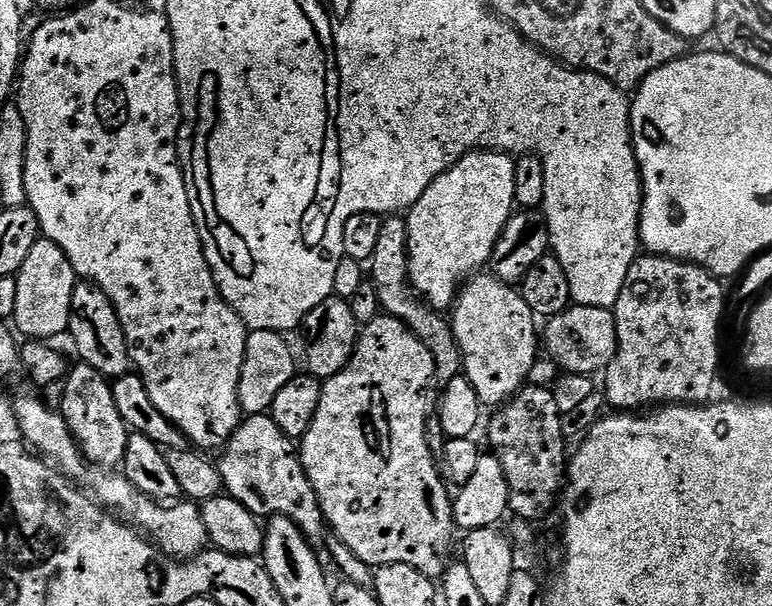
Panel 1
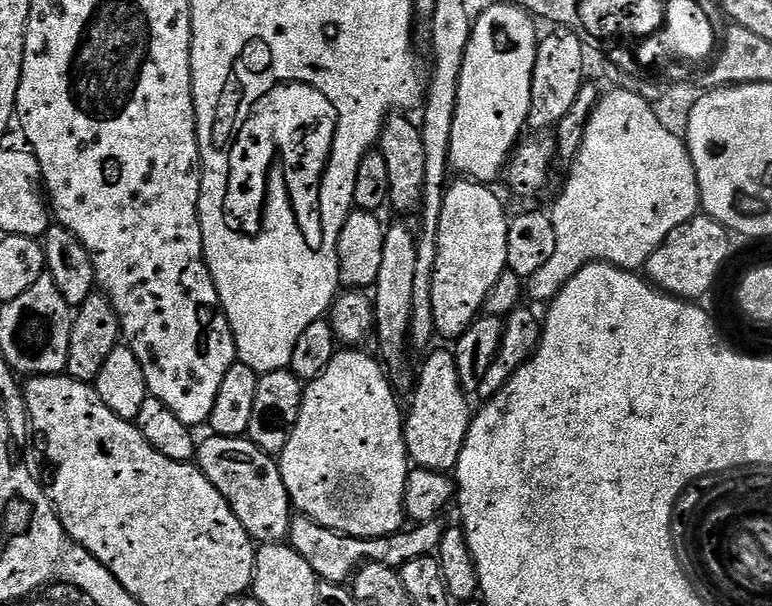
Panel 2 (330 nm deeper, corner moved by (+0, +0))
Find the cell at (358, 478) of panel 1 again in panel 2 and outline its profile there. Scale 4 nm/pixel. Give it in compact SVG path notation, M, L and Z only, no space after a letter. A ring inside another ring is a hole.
M340 350L333 356L332 361L320 371L314 380L307 381L302 398L302 406L298 414L298 422L294 422L294 430L280 451L278 463L282 482L286 482L288 496L292 499L292 507L297 513L309 516L316 524L329 528L346 536L355 536L357 540L376 540L379 536L393 536L395 532L405 527L404 491L406 478L410 471L408 447L404 441L404 417L402 404L399 404L397 393L394 391L392 381L389 380L387 371L382 367L381 361L375 355L367 356L360 350Z

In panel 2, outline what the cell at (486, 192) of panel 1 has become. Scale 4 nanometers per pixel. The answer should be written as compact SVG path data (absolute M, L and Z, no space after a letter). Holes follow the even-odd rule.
M511 2L492 4L475 17L458 82L448 162L461 177L493 182L501 179L508 158L528 123L530 82L538 43L537 21Z

